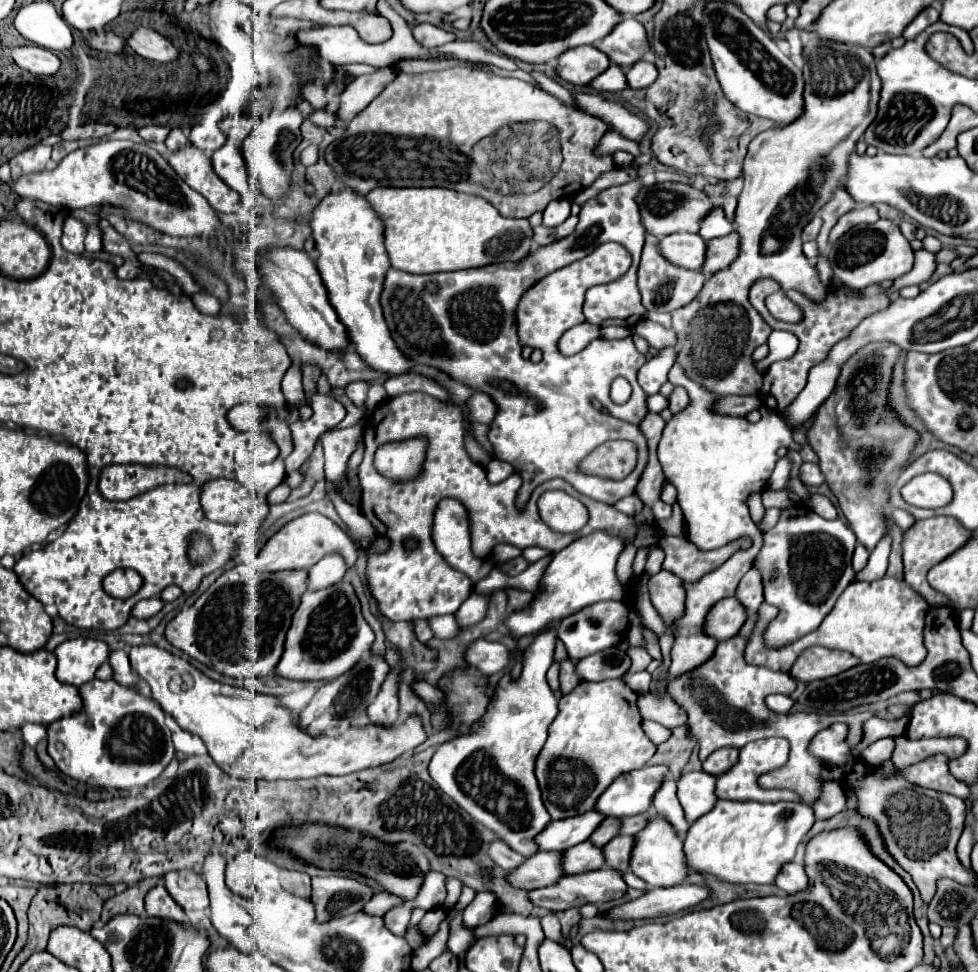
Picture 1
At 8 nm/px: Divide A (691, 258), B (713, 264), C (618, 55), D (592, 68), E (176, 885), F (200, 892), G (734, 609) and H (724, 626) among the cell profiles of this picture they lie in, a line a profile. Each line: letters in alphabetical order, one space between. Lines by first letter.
A
B
C
D
E F
G H

